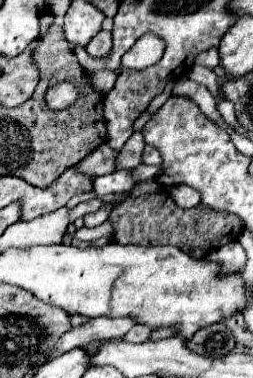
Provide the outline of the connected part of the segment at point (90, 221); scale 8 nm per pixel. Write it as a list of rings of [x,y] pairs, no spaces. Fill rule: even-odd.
[[[108,207],[108,209],[100,209],[100,211],[92,213],[92,215],[86,215],[86,217],[84,217],[84,225],[86,225],[86,227],[96,227],[96,225],[104,223],[104,221],[108,219],[110,211],[112,211],[112,209]]]

